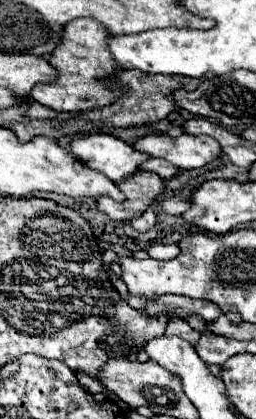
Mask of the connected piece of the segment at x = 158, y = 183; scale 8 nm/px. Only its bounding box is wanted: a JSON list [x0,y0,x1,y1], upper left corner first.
[99,172,165,222]

